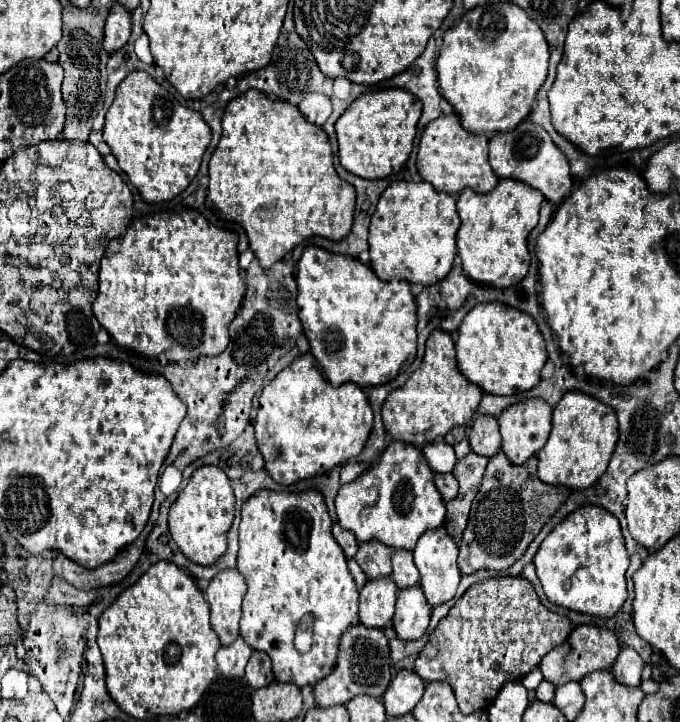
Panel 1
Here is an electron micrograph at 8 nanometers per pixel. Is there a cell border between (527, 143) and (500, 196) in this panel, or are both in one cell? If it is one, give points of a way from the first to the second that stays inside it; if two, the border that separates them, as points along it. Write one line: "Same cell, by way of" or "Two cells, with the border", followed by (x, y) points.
Two cells, with the border (499, 179), (509, 178), (525, 182), (527, 185), (540, 190), (543, 197), (545, 197), (545, 201)

